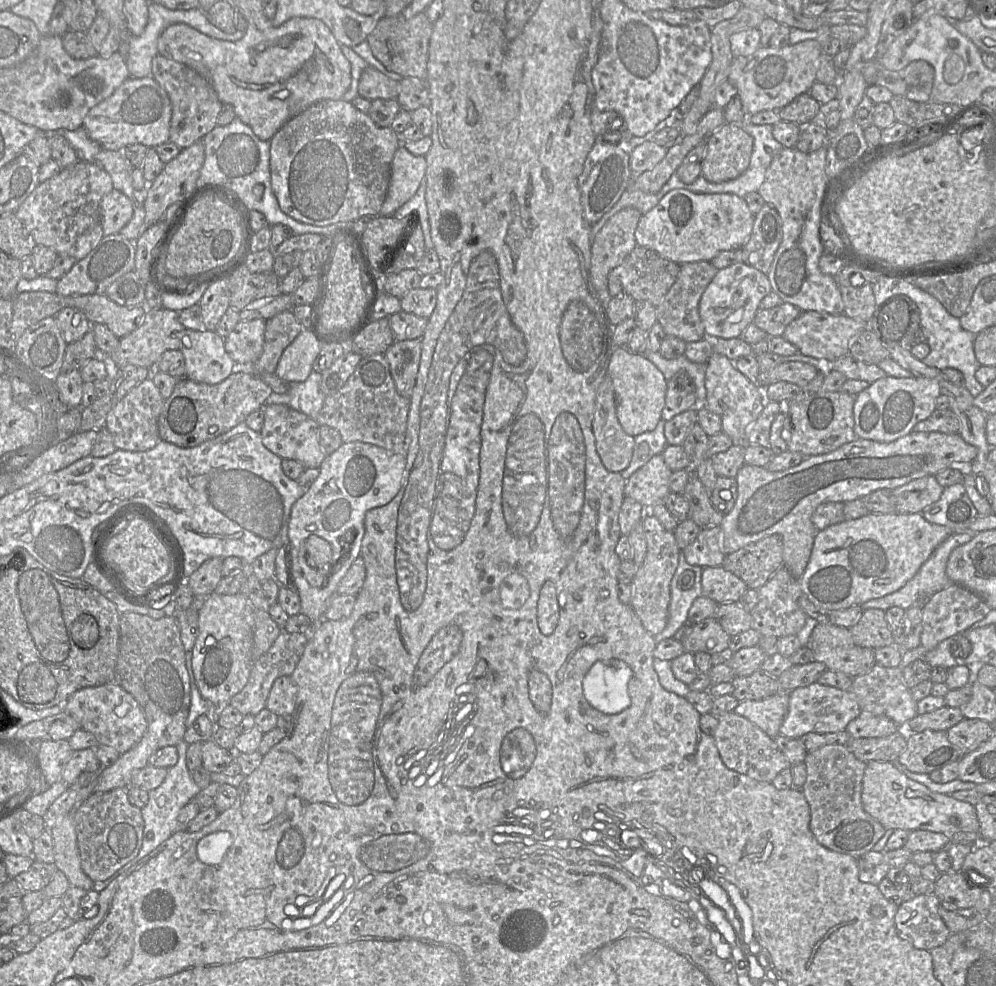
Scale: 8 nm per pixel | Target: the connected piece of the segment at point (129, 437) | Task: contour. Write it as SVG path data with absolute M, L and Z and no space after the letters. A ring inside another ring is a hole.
M150 377L133 387L107 414L104 427L111 434L115 447L141 452L156 446L160 440L158 419L163 403L164 399Z

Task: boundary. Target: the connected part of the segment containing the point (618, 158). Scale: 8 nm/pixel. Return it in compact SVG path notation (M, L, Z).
M597 139L587 155L583 172L578 179L584 218L590 226L596 224L610 211L624 192L633 186L633 177L626 145L613 144Z

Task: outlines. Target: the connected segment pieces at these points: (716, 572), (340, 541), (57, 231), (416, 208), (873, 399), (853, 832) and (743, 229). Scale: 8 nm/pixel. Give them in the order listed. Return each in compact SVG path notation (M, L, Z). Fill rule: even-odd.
M722 566L703 567L702 594L718 604L738 603L747 590L744 581Z
M365 442L342 443L325 457L317 479L291 509L288 526L290 551L304 546L304 541L311 535L325 539L332 548L332 574L324 577L323 582L330 587L340 582L352 563L361 556L366 512L388 504L397 495L405 468L403 455Z
M79 160L72 167L61 168L58 174L39 183L14 214L36 244L78 261L95 248L104 236L100 203L113 189L110 175L99 164Z
M424 177L415 195L403 206L401 206L394 213L394 216L396 218L409 218L408 224L411 223L411 220L416 219L416 223L418 223L419 220L421 230L424 235L426 251L433 251L434 244L431 237L431 227L429 223L429 214L426 204L425 192L426 181Z
M886 376L855 396L854 433L859 439L892 442L913 431L914 426L936 410L936 399L941 395L937 380L914 376L895 378Z
M826 745L807 751L807 777L802 793L810 809L810 831L825 848L856 859L873 850L886 829L864 809L861 801L866 763L858 760L845 745Z
M675 189L666 193L653 209L641 216L635 239L637 246L654 250L679 265L710 262L720 252L739 249L747 242L752 233L754 216L744 198L738 195Z

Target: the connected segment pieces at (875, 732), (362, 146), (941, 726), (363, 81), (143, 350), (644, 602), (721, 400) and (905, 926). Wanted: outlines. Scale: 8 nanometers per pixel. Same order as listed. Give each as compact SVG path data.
M861 713L845 729L851 739L883 738L899 731L900 727L888 717L867 713Z
M318 101L289 119L269 141L272 190L281 210L305 224L328 226L378 216L388 192L392 160L401 145L400 135L378 126L351 102Z
M945 706L933 712L918 714L902 730L907 733L918 733L925 730L947 732L963 719L960 708Z
M368 66L362 73L358 84L360 97L370 101L376 99L397 99L399 81L392 80L373 66Z
M163 307L159 309L146 309L140 325L128 335L120 338L118 347L105 358L113 368L135 365L150 369L152 374L164 351L180 349L180 333L183 330L184 326L179 321L178 312Z
M645 514L642 525L647 542L647 552L643 563L638 566L631 582L630 606L637 613L644 628L655 636L662 633L667 625L671 598L670 584L677 570L680 549L674 534L664 528L652 514Z
M713 353L705 363L705 388L704 406L720 417L722 432L733 440L733 444L745 443L746 430L757 420L764 408L764 387L753 384L737 370L733 361Z
M916 895L899 905L895 926L900 937L928 951L944 944L952 933L939 915L940 903L935 895Z

